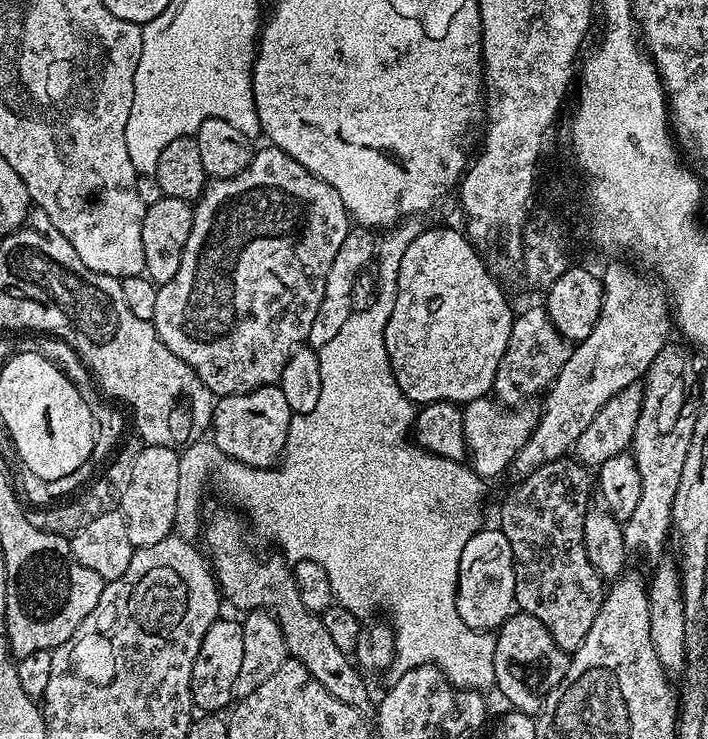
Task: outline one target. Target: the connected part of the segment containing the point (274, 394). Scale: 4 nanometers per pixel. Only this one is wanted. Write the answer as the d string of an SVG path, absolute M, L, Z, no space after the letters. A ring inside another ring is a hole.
M267 384L233 396L222 396L215 401L212 410L210 439L231 460L255 468L271 468L284 454L293 415L290 402L286 402L286 394L282 394L276 384Z

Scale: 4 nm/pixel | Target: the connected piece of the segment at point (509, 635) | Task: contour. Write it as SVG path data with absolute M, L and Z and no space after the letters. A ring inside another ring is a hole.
M517 611L509 616L500 625L495 638L495 691L500 691L515 711L535 717L544 707L544 699L562 682L568 669L569 653L563 652L558 642L550 638L550 630L528 612Z

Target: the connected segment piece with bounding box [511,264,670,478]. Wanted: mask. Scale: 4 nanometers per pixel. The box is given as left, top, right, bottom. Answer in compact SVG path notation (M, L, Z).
M624 264L610 265L602 272L602 279L604 297L598 322L594 322L590 338L573 347L566 366L562 366L555 382L547 389L548 398L544 409L539 409L536 429L512 460L511 471L517 472L517 477L529 476L546 460L567 457L575 449L582 430L594 422L594 414L598 414L618 390L626 390L626 386L644 378L658 352L669 343L670 300L658 285L643 280Z

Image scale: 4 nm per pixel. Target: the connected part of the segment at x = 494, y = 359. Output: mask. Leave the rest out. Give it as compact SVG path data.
M429 226L424 232L418 234L418 238L415 238L410 246L407 246L406 254L402 257L402 266L398 271L397 301L394 305L394 312L390 315L390 320L385 324L385 344L393 376L401 388L402 394L406 398L410 398L412 403L417 406L442 402L443 400L463 406L472 400L488 396L492 392L492 383L498 374L498 362L502 362L502 354L506 354L506 342L510 342L514 311L512 312L511 306L508 305L508 300L504 297L499 282L488 273L488 268L479 255L483 256L463 231L455 232L452 228Z

